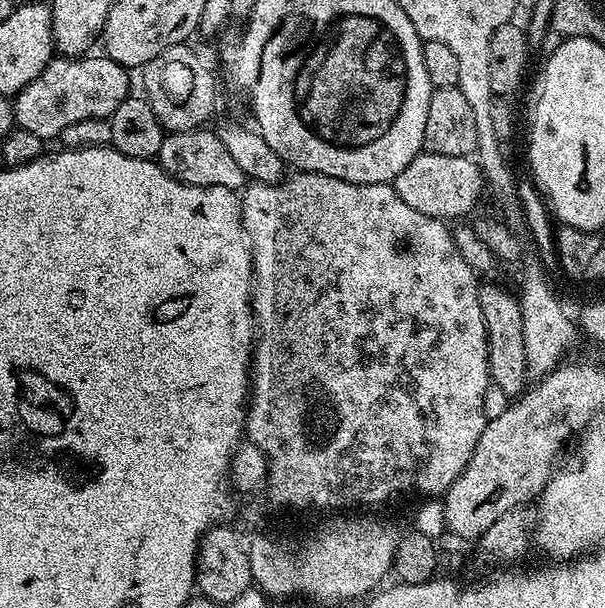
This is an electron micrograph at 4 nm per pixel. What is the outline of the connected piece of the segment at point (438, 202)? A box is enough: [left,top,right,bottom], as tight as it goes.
[393,153,485,221]

